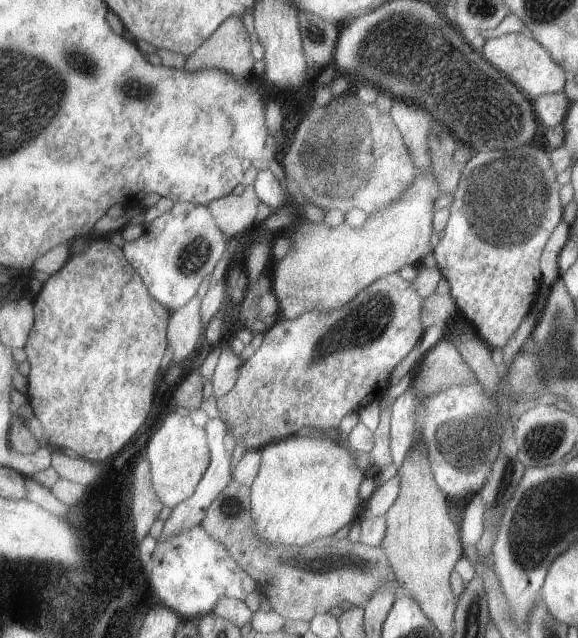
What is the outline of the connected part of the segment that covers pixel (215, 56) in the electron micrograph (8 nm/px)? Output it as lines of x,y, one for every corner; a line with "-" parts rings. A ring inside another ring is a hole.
232,16
218,29
218,32
202,46
194,54
189,56
187,69
190,72
198,72
198,70
208,70
208,68
218,68
220,70
228,70
230,74
234,74
240,81
251,79
254,76
254,66
256,66
256,57
253,53
254,35
248,32
243,18
240,16

